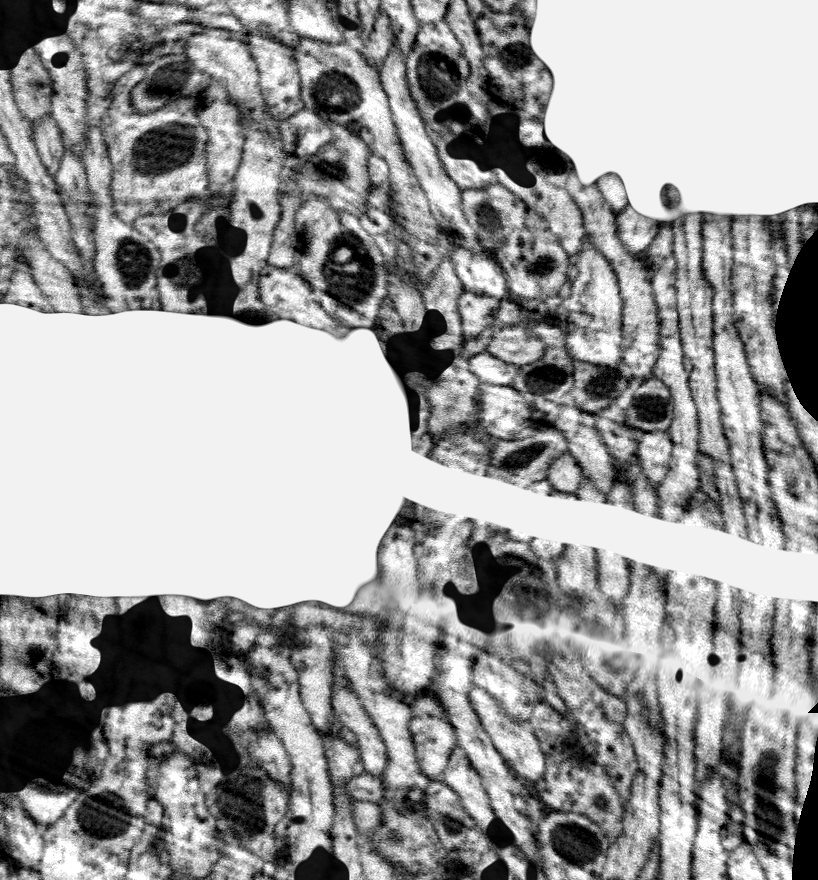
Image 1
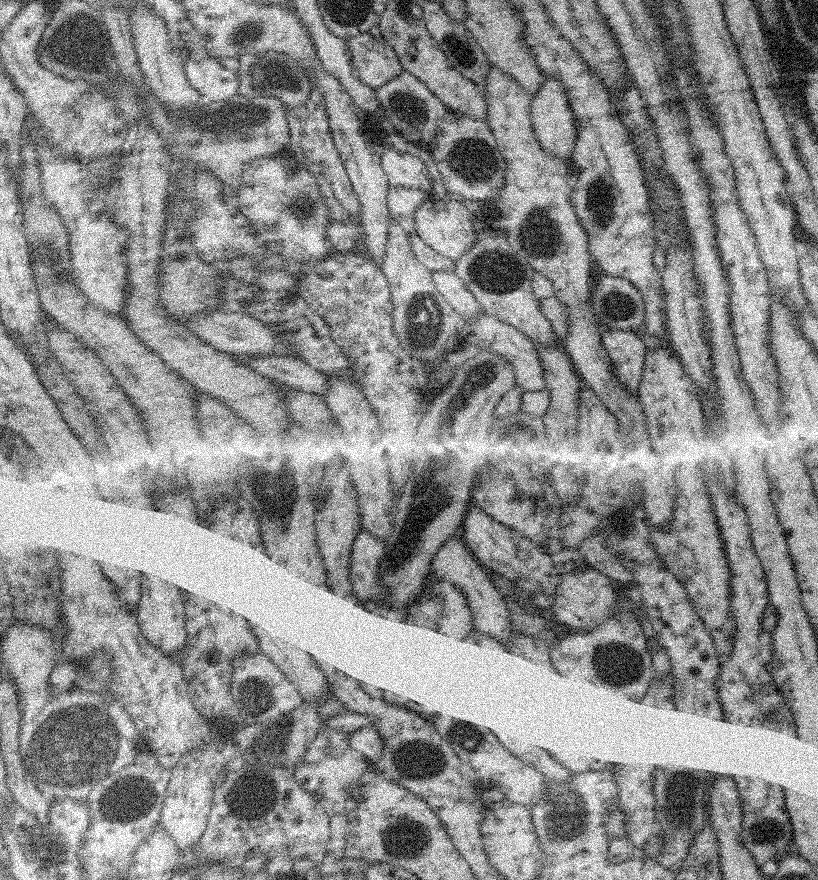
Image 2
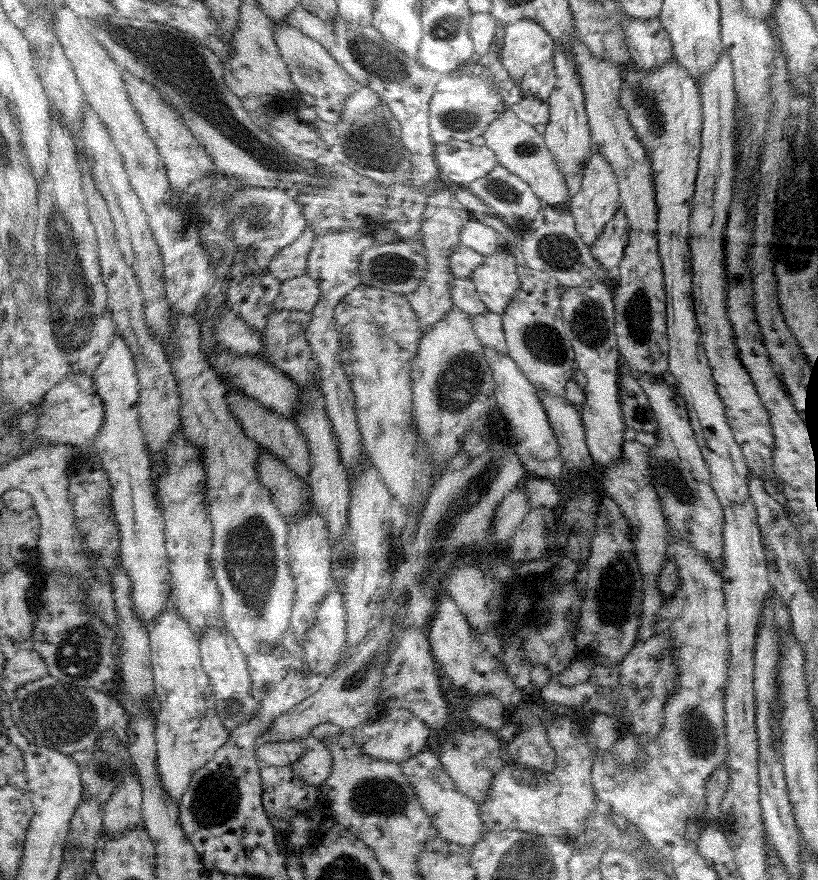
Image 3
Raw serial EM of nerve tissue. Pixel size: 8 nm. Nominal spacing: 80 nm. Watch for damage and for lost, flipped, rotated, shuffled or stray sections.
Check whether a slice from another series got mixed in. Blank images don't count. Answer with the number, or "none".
none

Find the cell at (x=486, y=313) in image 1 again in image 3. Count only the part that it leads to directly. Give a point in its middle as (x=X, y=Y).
(x=467, y=260)

